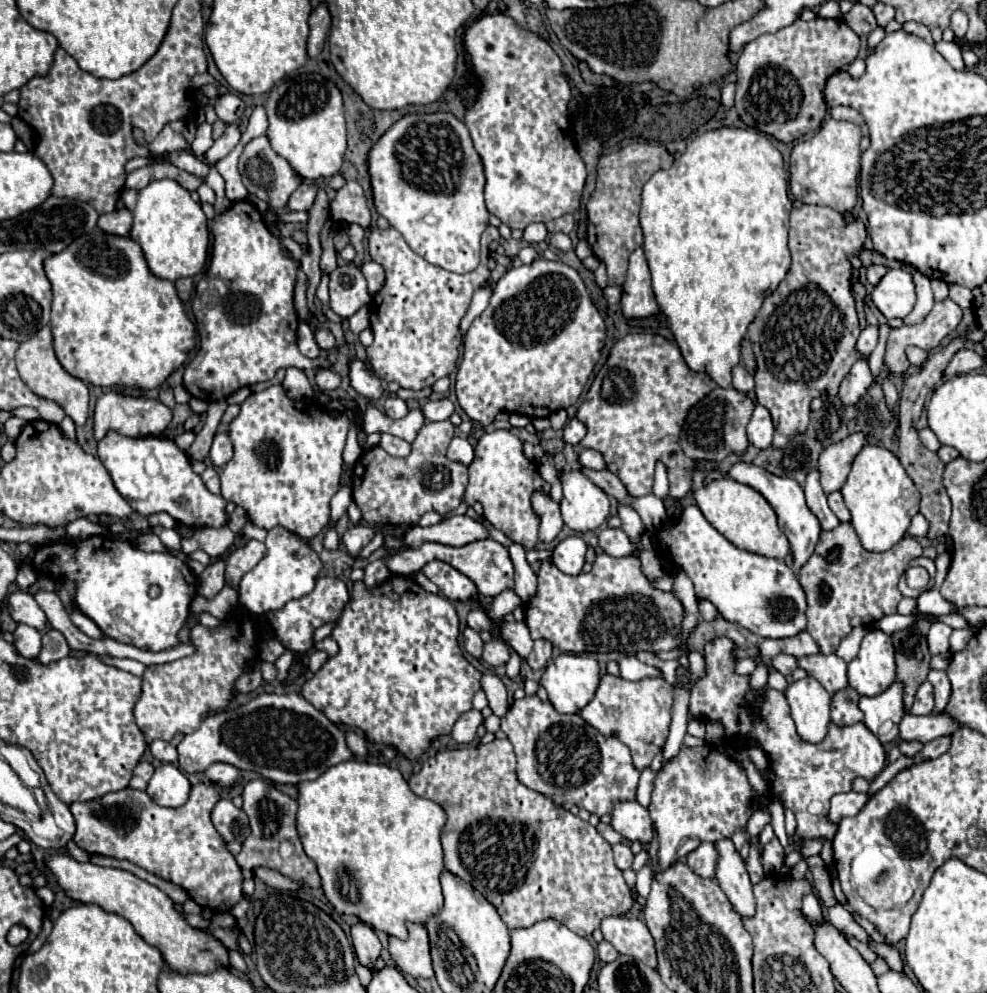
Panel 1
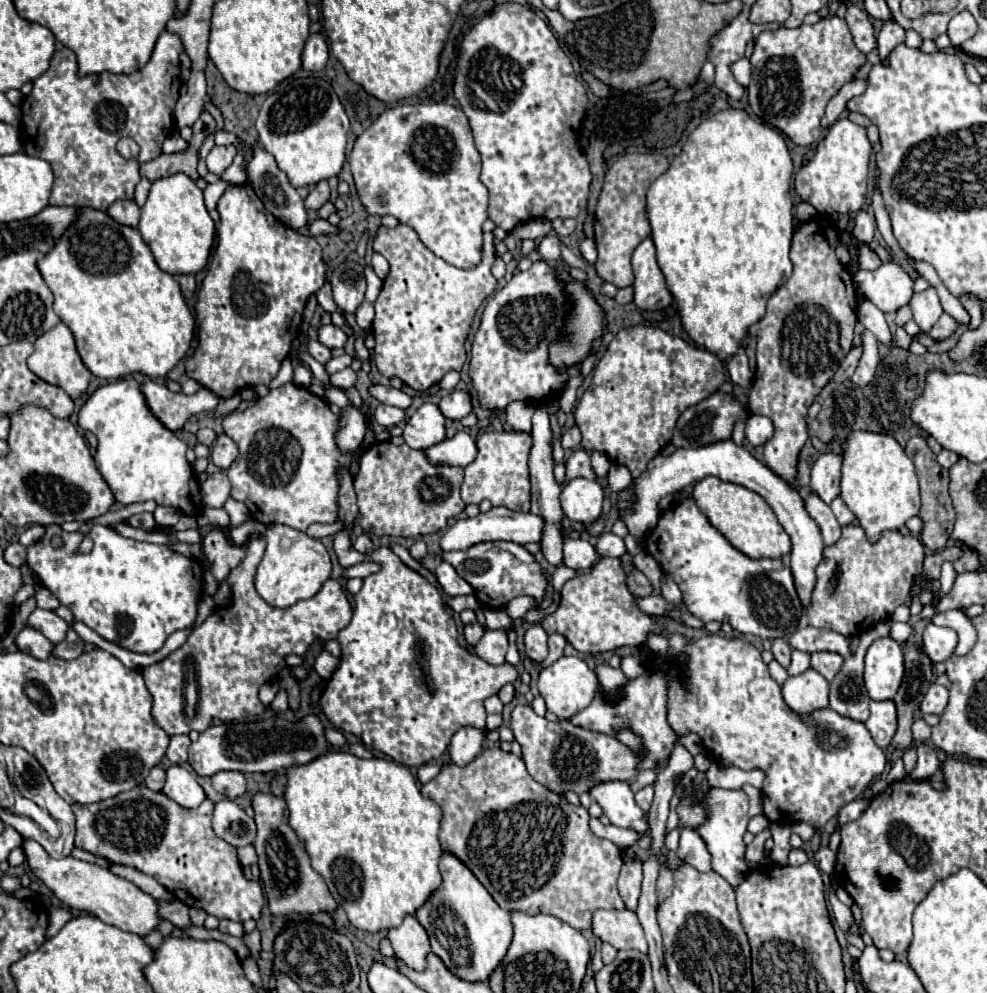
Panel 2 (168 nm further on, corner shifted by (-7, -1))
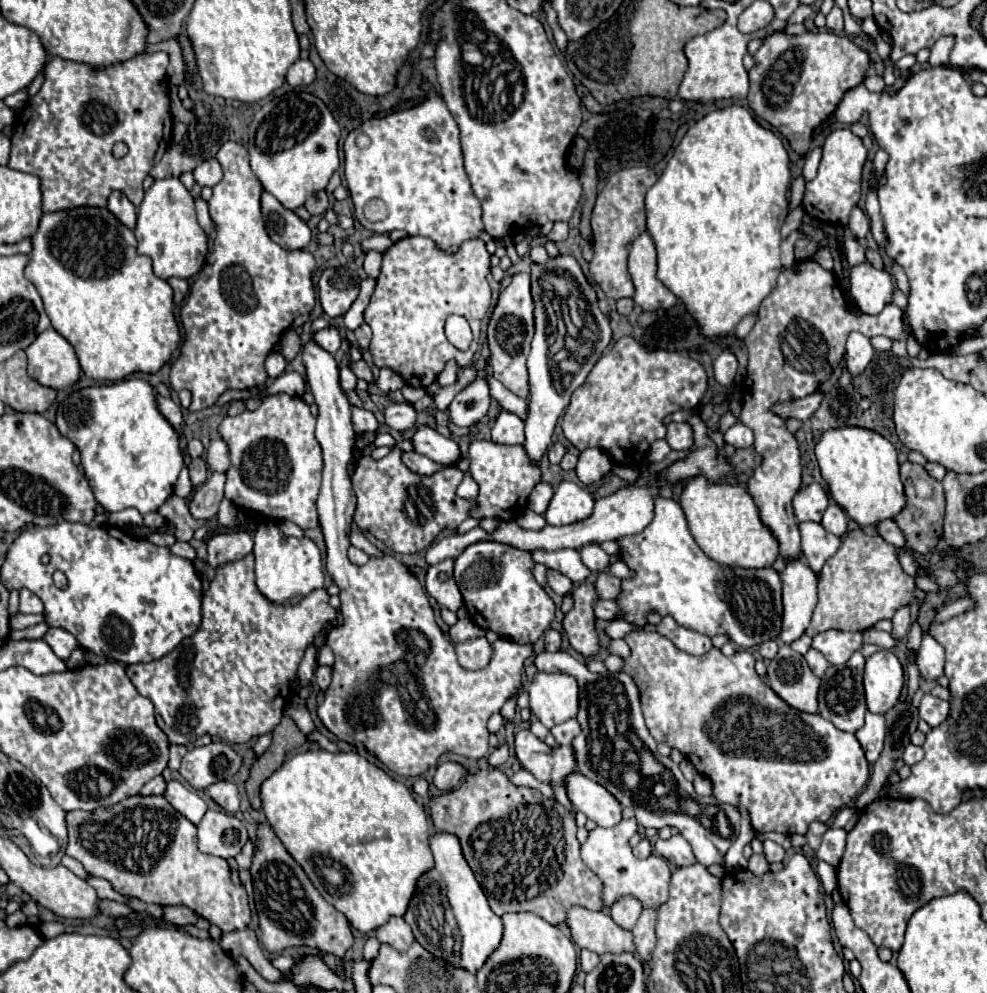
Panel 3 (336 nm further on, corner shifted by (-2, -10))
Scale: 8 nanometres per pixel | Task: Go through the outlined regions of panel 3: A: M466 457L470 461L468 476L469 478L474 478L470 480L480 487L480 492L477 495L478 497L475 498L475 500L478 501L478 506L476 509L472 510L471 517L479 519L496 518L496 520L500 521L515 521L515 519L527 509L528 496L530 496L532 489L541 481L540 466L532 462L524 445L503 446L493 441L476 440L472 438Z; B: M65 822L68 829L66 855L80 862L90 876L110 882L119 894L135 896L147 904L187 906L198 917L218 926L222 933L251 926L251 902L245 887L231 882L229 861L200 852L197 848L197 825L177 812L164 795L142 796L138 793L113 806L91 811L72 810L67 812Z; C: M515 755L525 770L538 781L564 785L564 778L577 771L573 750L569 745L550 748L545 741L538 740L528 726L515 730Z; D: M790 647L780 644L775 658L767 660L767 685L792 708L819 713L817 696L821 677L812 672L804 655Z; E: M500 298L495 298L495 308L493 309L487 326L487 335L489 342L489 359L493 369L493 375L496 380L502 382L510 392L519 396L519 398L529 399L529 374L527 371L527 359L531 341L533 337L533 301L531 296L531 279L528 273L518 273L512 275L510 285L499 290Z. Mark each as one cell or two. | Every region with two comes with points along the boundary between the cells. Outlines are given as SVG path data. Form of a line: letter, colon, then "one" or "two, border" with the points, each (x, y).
A: one
B: one
C: one
D: one
E: one

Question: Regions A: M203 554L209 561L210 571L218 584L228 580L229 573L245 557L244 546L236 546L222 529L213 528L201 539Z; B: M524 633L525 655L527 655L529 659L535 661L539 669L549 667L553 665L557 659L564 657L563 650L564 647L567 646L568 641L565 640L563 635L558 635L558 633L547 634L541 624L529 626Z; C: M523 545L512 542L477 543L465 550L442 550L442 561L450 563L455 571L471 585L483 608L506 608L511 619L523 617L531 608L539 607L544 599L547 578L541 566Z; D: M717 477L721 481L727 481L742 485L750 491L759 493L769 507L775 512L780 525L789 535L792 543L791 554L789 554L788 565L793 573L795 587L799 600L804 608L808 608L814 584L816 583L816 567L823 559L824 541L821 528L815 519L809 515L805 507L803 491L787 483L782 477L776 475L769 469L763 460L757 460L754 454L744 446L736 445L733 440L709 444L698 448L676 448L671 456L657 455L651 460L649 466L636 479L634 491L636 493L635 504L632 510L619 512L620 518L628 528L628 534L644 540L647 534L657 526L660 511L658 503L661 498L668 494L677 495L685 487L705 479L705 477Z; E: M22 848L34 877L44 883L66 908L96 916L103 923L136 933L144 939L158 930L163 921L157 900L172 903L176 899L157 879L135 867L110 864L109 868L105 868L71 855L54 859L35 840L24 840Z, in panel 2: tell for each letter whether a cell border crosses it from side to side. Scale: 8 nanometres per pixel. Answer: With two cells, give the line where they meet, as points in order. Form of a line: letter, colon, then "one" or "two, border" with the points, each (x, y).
A: one
B: two, border (548, 634), (545, 655), (538, 665)
C: two, border (539, 602), (528, 594), (519, 594), (506, 607)
D: one
E: two, border (107, 868), (134, 882), (141, 889), (158, 899)

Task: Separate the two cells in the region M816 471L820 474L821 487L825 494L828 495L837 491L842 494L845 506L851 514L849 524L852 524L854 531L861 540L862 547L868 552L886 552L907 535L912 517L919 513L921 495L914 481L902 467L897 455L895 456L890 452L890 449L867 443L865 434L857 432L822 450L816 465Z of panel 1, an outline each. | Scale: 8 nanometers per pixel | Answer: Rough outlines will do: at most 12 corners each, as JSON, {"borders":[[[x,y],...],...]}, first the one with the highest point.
{"borders":[[[857,432],[821,451],[825,494],[840,491],[867,437]],[[865,444],[840,488],[868,552],[902,541],[921,495]]]}

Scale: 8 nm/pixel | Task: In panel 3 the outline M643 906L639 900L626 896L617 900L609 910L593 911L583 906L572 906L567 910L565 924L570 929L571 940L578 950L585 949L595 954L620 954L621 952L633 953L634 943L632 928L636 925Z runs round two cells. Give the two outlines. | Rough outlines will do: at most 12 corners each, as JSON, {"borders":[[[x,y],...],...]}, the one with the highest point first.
{"borders":[[[626,896],[617,900],[608,913],[620,928],[631,931],[643,906]],[[567,910],[578,950],[633,953],[632,931],[608,910]]]}

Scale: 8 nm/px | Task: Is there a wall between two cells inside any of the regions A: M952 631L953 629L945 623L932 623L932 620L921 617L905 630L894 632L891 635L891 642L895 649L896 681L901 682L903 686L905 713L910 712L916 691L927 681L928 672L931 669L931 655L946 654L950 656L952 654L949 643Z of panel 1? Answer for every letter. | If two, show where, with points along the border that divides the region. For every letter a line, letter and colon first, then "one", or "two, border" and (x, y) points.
A: two, border (932, 623), (925, 633), (927, 650), (931, 654)

